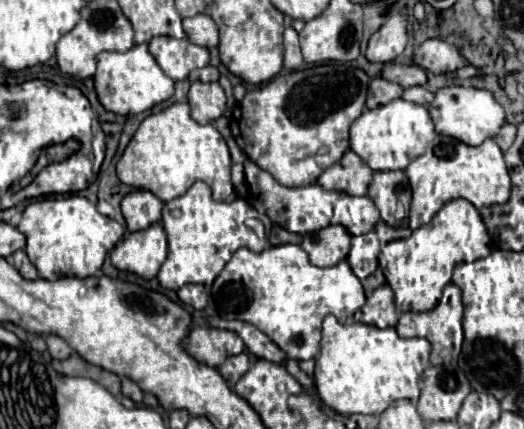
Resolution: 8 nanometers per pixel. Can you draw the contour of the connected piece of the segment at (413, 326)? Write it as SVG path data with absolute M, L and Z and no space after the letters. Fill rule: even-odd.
M448 284L444 288L444 294L442 294L440 302L438 302L438 308L422 313L404 312L400 316L400 322L398 322L396 330L402 338L426 338L432 344L430 362L434 366L444 364L446 356L456 358L460 354L460 348L462 348L462 300L460 300L460 290L454 284Z

